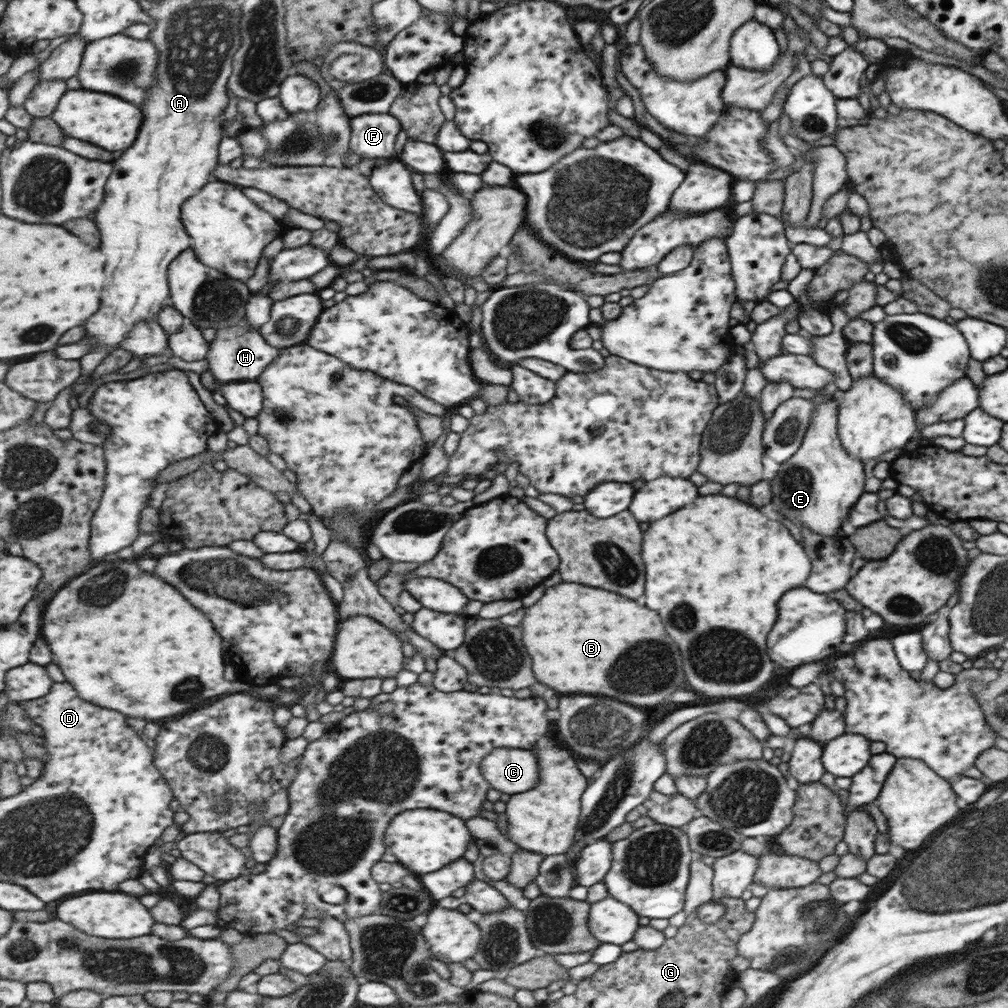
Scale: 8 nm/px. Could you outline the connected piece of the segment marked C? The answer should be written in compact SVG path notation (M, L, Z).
M495 749L483 758L479 769L493 790L509 795L527 792L538 784L541 776L533 749Z

